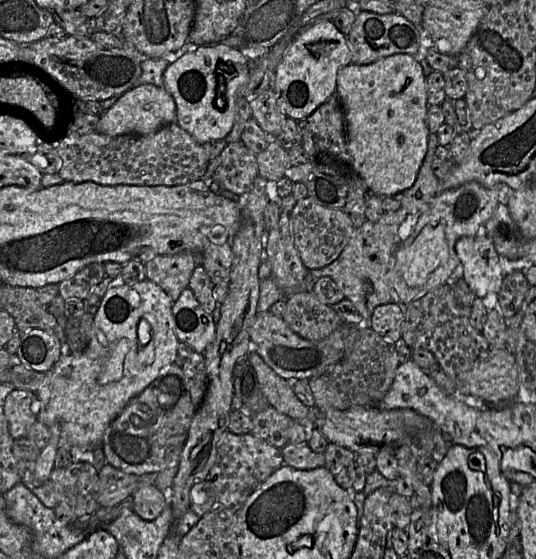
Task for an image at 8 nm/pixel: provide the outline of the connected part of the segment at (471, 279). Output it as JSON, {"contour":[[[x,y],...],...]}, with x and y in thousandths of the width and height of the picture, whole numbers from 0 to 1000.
{"contour":[[[903,413],[886,424],[866,422],[849,436],[851,454],[864,479],[864,499],[894,535],[910,524],[929,526],[942,494],[942,474],[924,447],[920,429]]]}

